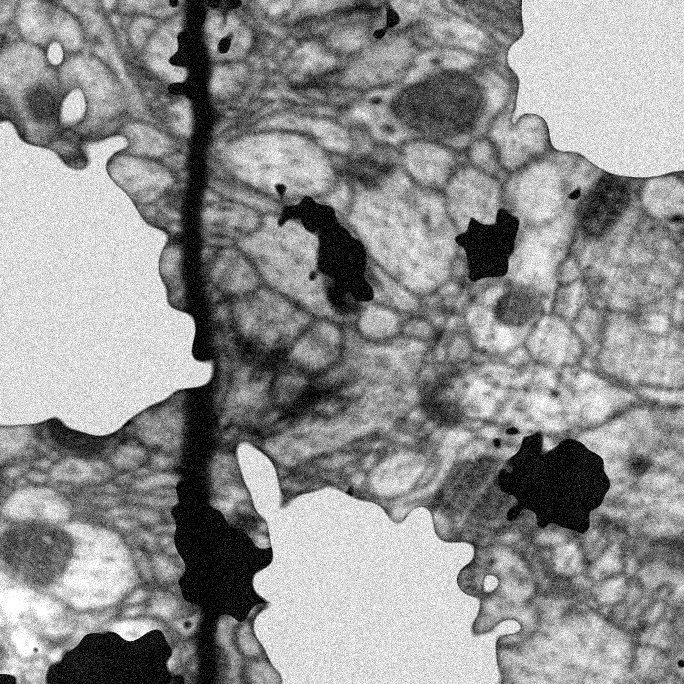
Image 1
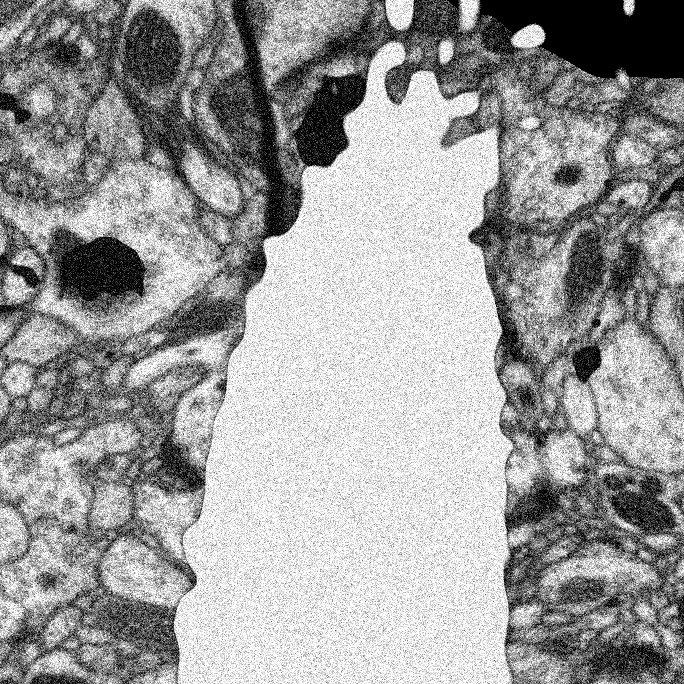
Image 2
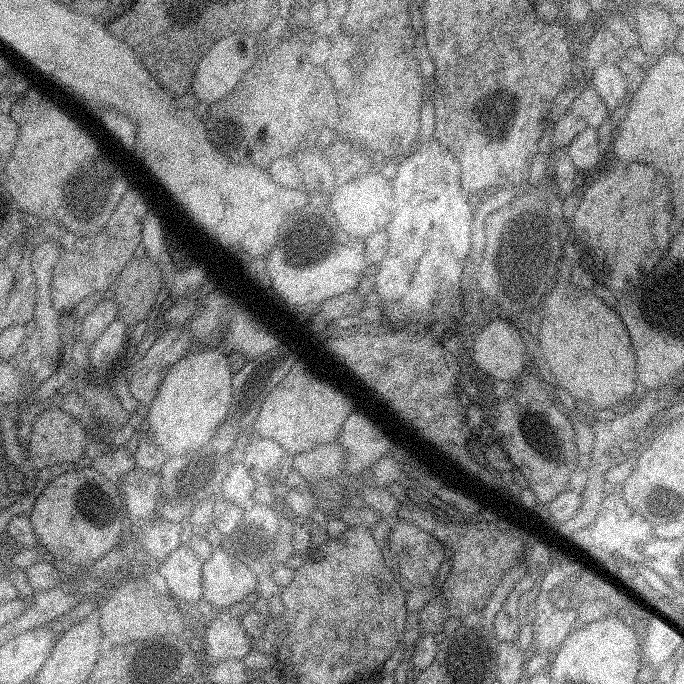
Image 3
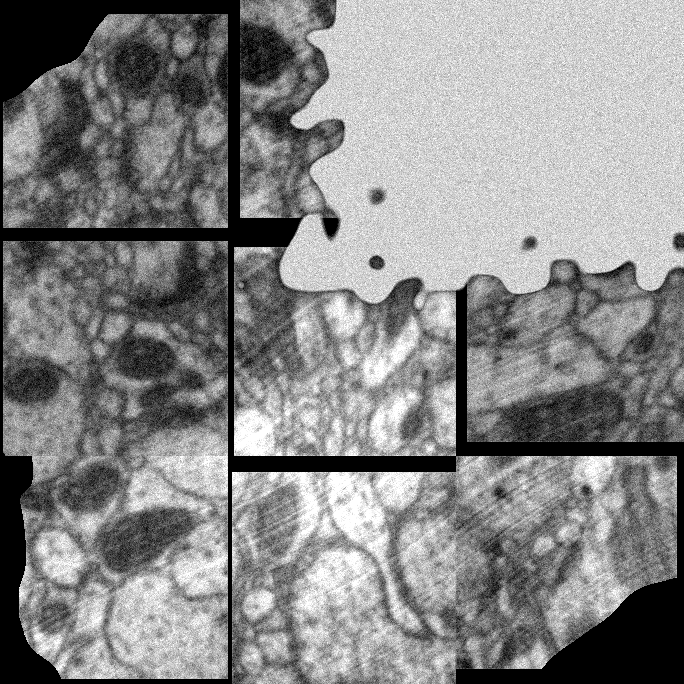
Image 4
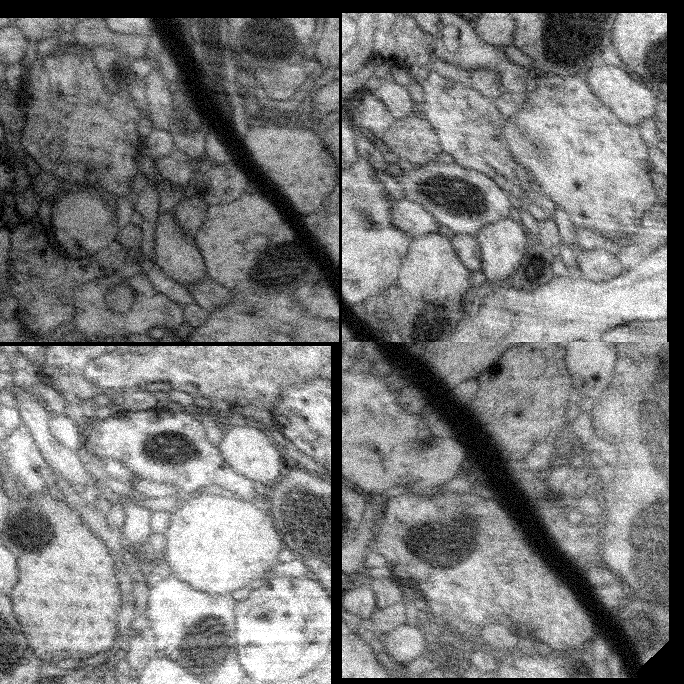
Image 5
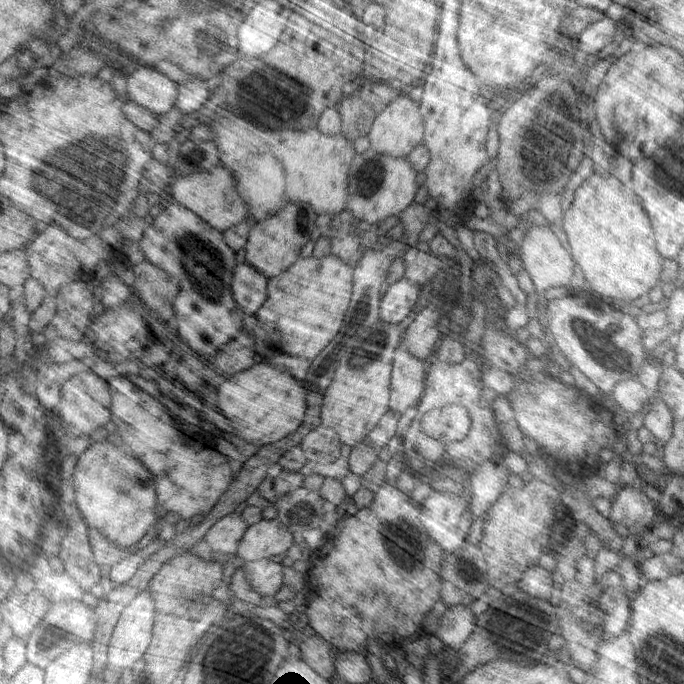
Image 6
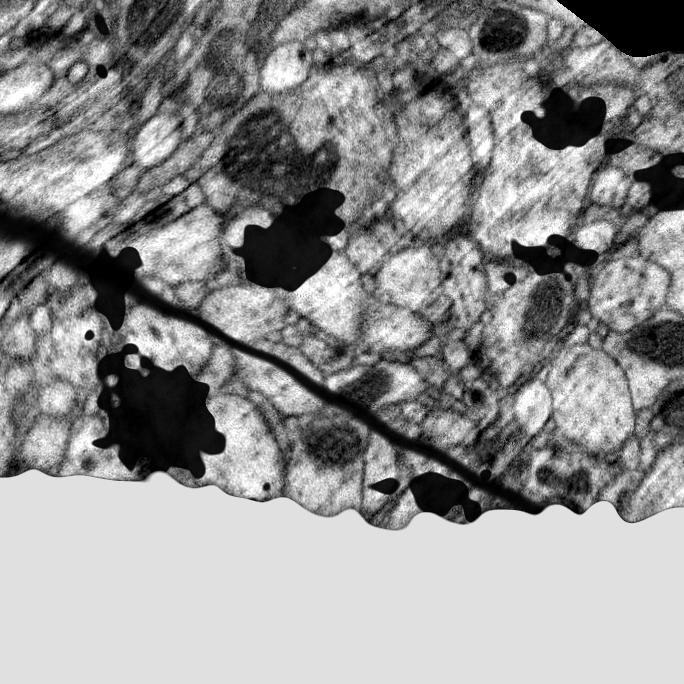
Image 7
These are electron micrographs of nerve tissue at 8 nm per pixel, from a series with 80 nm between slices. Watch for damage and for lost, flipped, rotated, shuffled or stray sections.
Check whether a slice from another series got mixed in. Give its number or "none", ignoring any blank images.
none

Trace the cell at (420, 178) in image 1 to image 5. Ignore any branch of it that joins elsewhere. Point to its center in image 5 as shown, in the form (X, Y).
(410, 220)

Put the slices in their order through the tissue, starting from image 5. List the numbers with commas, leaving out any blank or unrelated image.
5, 3, 1, 6, 4, 7, 2

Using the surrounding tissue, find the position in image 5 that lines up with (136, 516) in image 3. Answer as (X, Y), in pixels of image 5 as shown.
(232, 72)

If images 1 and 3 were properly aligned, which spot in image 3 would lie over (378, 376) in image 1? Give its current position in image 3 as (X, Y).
(376, 372)

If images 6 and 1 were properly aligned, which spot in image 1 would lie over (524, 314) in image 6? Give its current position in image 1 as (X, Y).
(330, 467)

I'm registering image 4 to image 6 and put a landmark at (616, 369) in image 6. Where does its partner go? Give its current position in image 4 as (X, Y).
(140, 346)

